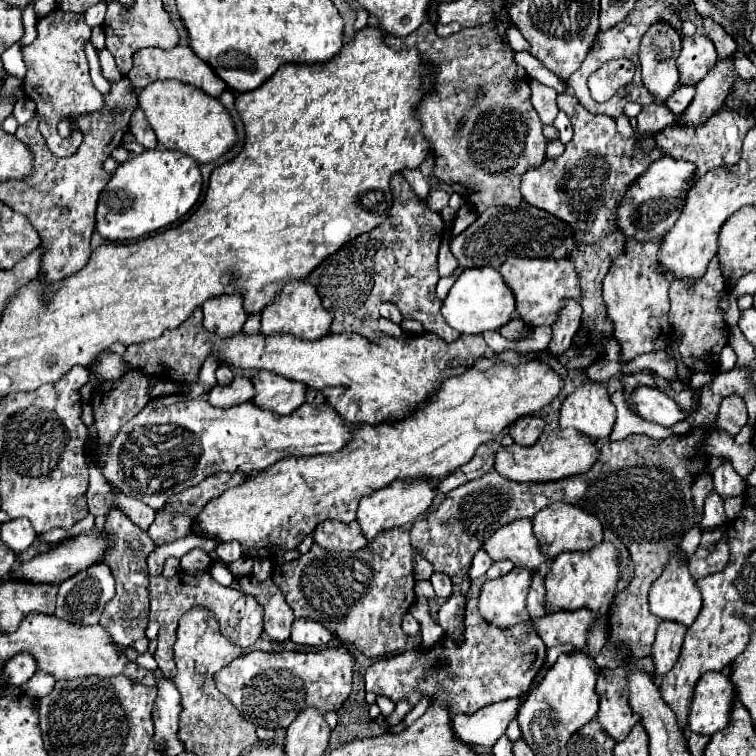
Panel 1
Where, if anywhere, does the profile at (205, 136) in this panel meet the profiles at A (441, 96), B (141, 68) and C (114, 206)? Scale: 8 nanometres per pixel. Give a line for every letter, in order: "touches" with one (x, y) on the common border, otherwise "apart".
A: apart
B: touches (184, 83)
C: touches (181, 152)

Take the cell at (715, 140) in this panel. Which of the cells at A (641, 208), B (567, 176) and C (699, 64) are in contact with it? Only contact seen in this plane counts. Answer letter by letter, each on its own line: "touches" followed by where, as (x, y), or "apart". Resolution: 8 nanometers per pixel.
A: touches (685, 160)
B: touches (662, 149)
C: apart

